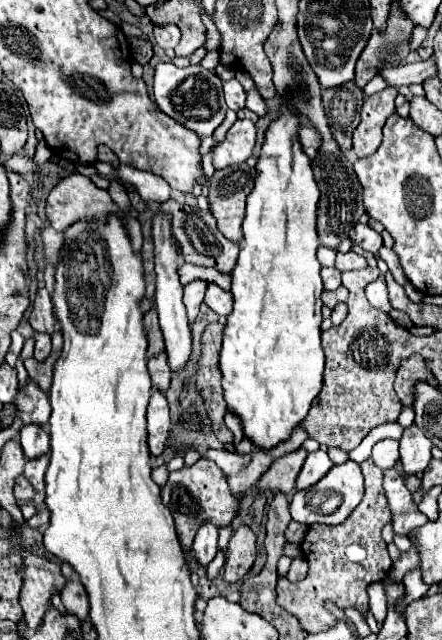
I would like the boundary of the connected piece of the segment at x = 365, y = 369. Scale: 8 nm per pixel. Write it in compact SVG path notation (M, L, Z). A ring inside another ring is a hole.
M363 268L343 272L343 286L349 290L349 314L339 326L321 332L325 352L323 388L311 404L311 412L301 428L309 438L325 446L335 446L351 452L371 428L387 422L397 422L403 404L399 402L393 380L399 364L415 352L423 352L421 336L413 336L407 328L391 320L389 314L373 308L365 296L365 286L379 276L379 268Z

